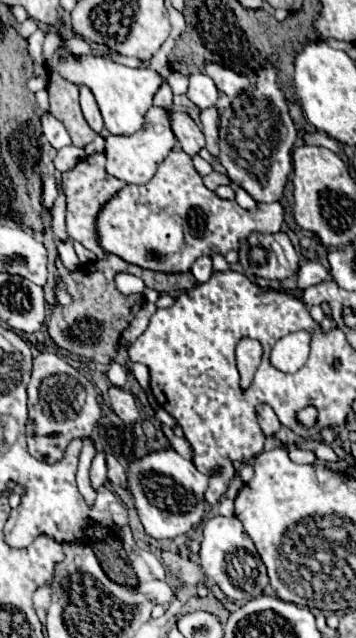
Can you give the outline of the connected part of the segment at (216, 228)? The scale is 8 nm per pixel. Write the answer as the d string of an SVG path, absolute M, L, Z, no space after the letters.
M180 147L172 151L158 167L156 175L146 185L126 185L116 197L112 197L98 215L98 237L104 251L122 257L128 263L134 263L144 269L160 273L188 273L192 263L202 257L226 255L232 249L240 249L242 239L250 233L276 233L284 221L284 209L280 203L260 203L256 211L242 209L236 201L220 199L214 191L206 189L202 177L192 165L192 157L186 155Z

